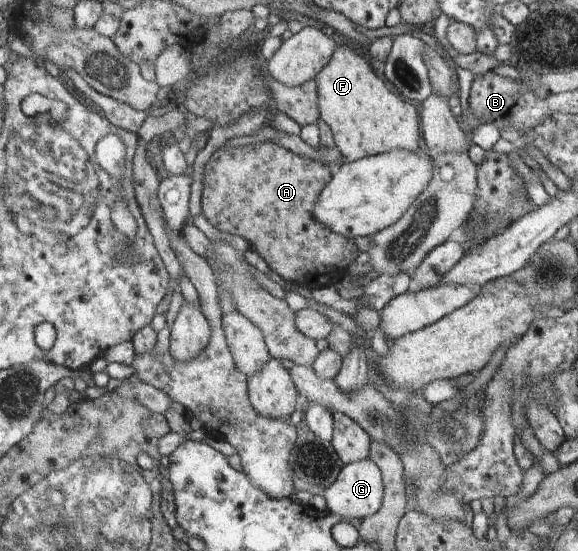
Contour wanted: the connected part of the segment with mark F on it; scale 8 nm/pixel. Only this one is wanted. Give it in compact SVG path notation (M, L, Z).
M343 41L336 48L330 63L314 77L318 83L320 120L332 128L335 147L344 155L346 162L355 162L394 149L420 149L422 127L418 109L401 94L390 91L386 81L378 77L379 73Z

